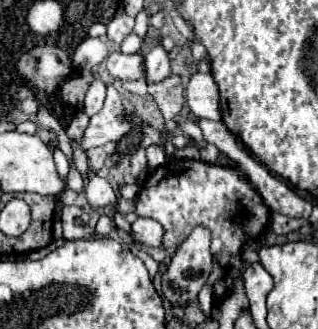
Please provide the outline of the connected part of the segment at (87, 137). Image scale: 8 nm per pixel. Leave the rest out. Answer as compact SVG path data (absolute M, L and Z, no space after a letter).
M107 86L107 98L101 112L91 116L89 126L85 128L83 136L79 140L69 140L73 150L89 150L95 146L103 146L107 142L119 142L127 132L131 130L131 124L123 120L123 108L121 108L121 94Z

